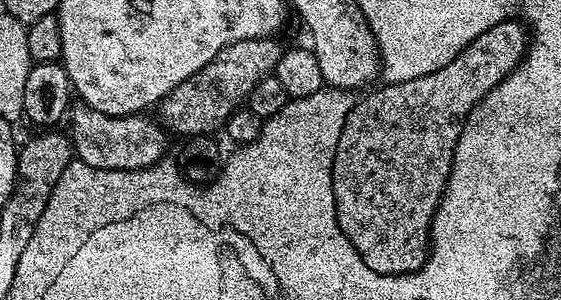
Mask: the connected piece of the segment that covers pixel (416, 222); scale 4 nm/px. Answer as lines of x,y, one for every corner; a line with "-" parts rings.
521,21
501,22
465,43
457,56
444,68
430,70
428,76
416,76
416,80
386,82
379,90
359,97
344,120
340,138
334,145
332,164
332,192
334,193
334,220
356,252
372,268
381,274
411,274
426,263
430,249
430,225
450,169
454,163
456,144
464,128
466,118
474,106
496,84
500,84
526,56
528,30

